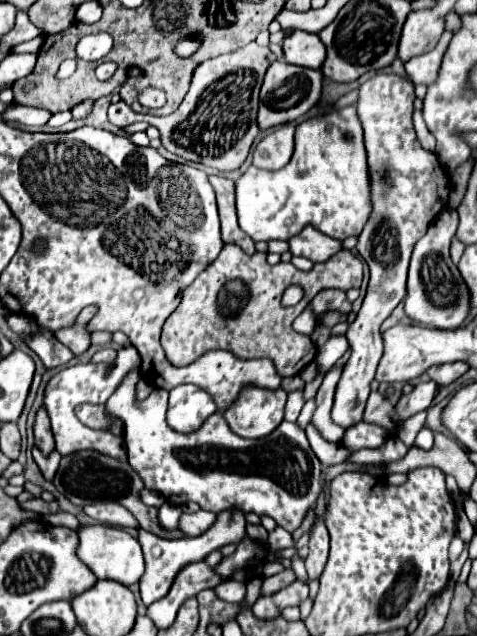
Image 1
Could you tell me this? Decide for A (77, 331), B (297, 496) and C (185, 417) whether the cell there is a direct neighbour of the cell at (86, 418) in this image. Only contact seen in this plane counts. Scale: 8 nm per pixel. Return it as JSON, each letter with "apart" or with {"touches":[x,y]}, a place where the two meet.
{"A":"apart","B":{"touches":[106,413]},"C":"apart"}

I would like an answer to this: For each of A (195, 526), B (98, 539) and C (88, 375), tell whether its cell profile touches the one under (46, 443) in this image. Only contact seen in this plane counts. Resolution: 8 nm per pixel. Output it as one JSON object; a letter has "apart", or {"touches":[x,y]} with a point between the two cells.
{"A":"apart","B":"apart","C":{"touches":[50,426]}}

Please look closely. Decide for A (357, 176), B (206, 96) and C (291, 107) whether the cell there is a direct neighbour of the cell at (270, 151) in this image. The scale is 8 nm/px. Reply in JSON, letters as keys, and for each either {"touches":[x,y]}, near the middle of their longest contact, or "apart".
{"A":{"touches":[276,169]},"B":{"touches":[255,142]},"C":{"touches":[273,128]}}

